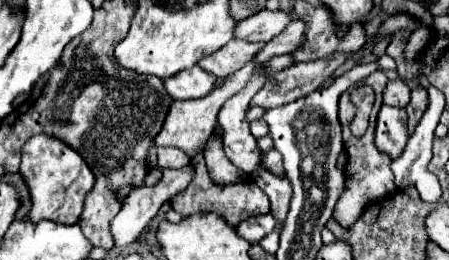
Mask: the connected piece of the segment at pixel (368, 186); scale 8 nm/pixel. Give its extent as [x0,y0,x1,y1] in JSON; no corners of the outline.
[334,71,396,225]

